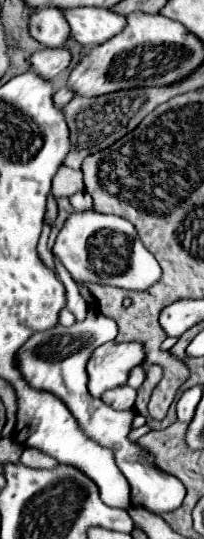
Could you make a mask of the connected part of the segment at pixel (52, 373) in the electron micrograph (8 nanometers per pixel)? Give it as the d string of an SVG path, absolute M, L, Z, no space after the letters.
M91 307L87 319L81 323L75 323L71 327L55 325L53 329L31 335L31 339L27 339L27 343L23 343L23 347L17 351L17 369L33 389L57 395L71 411L71 415L75 415L85 435L89 435L99 445L109 447L115 453L117 467L131 485L131 503L135 503L137 507L145 507L151 513L175 511L183 503L183 483L177 477L171 477L169 473L157 469L153 463L153 455L143 451L137 443L129 441L127 435L131 431L131 421L135 413L131 409L115 411L101 399L93 399L87 391L85 365L91 353L99 345L113 341L115 337L117 337L115 321L105 317L97 307Z

